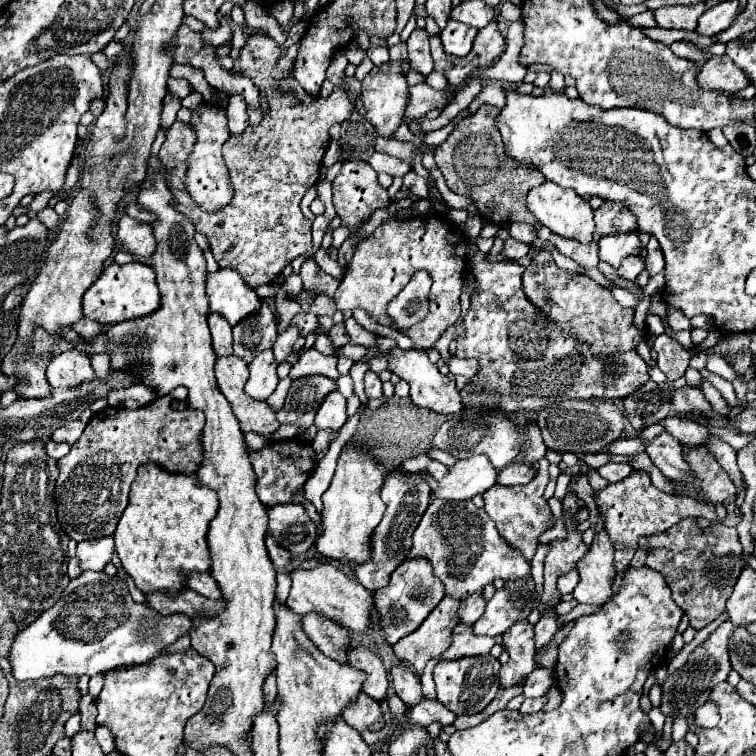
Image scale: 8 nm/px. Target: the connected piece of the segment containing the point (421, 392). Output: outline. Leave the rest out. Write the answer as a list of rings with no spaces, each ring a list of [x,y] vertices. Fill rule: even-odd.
[[[396,347],[390,351],[388,357],[390,357],[388,363],[390,363],[392,373],[396,373],[398,377],[402,377],[410,383],[410,397],[418,407],[430,409],[434,413],[444,413],[444,415],[454,415],[464,409],[464,403],[460,399],[460,393],[456,389],[454,379],[442,375],[438,371],[438,367],[428,361],[428,355],[424,351],[402,351]]]

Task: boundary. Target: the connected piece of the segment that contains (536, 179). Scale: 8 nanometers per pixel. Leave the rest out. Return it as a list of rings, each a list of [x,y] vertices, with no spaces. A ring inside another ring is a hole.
[[[482,105],[474,115],[460,119],[454,131],[448,135],[446,143],[442,143],[436,149],[434,153],[436,167],[442,171],[450,191],[468,197],[478,207],[484,221],[502,227],[514,221],[540,225],[526,207],[526,195],[530,189],[546,183],[546,177],[542,177],[542,173],[536,167],[518,163],[504,153],[502,137],[496,127],[498,115],[500,115],[498,107]]]

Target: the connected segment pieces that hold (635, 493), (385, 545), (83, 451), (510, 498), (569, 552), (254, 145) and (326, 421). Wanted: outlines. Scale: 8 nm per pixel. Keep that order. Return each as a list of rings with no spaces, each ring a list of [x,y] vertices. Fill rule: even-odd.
[[[634,471],[634,473],[630,473],[626,479],[614,483],[614,485],[606,485],[606,487],[600,489],[600,491],[594,491],[594,493],[592,493],[592,499],[594,499],[596,509],[600,511],[600,515],[606,519],[606,533],[608,533],[612,545],[614,545],[614,569],[616,569],[616,571],[628,569],[628,565],[630,565],[634,553],[636,553],[638,549],[638,539],[640,539],[640,537],[648,537],[648,535],[662,533],[662,531],[666,531],[668,527],[672,527],[672,525],[676,525],[678,521],[682,521],[684,517],[704,517],[704,519],[708,519],[708,521],[712,521],[712,523],[721,523],[729,527],[735,527],[741,521],[741,516],[735,516],[733,512],[728,512],[728,508],[733,508],[733,504],[736,504],[735,502],[729,504],[727,507],[727,516],[720,520],[718,519],[718,515],[716,515],[716,511],[714,511],[714,507],[710,507],[710,505],[700,505],[698,501],[692,501],[692,497],[676,497],[676,495],[670,495],[670,493],[664,493],[664,491],[656,489],[656,487],[650,483],[648,473],[644,473],[644,471]]]
[[[394,469],[388,477],[388,481],[382,487],[382,501],[386,505],[384,517],[380,525],[372,531],[372,541],[370,541],[370,559],[364,565],[352,565],[352,571],[356,579],[368,589],[376,591],[388,585],[392,571],[406,559],[406,555],[412,549],[412,533],[418,527],[426,507],[428,507],[428,493],[430,487],[424,483],[426,473],[414,473],[410,481],[404,481],[406,471],[404,469]]]
[[[166,395],[134,411],[126,407],[106,407],[94,413],[70,453],[58,461],[60,477],[54,497],[58,503],[58,521],[70,539],[90,541],[114,533],[126,509],[136,469],[144,461],[160,463],[166,471],[198,471],[204,459],[200,445],[204,413],[198,409],[174,411],[170,401],[172,397]]]
[[[542,457],[539,461],[539,470],[536,477],[522,487],[500,487],[500,485],[492,485],[490,491],[486,491],[484,497],[484,511],[492,517],[492,521],[496,523],[496,529],[500,533],[500,537],[514,549],[518,549],[522,553],[522,557],[526,561],[532,561],[536,547],[538,547],[538,537],[548,531],[554,525],[554,515],[548,507],[548,501],[542,497],[546,485],[548,485],[548,461]]]
[[[566,495],[564,501],[564,511],[566,511],[566,531],[568,531],[568,539],[566,541],[552,541],[550,551],[546,555],[544,561],[544,593],[540,597],[542,605],[554,607],[560,603],[560,591],[556,589],[556,579],[568,571],[572,571],[576,567],[576,563],[584,557],[586,545],[582,543],[582,535],[576,531],[576,523],[574,523],[574,513],[576,513],[576,497],[574,495]]]
[[[254,35],[248,37],[240,59],[234,63],[236,73],[248,73],[256,81],[260,93],[270,103],[270,113],[264,115],[256,129],[248,127],[242,135],[232,135],[224,143],[222,155],[236,189],[230,205],[226,205],[220,213],[204,213],[190,199],[190,195],[186,195],[186,157],[196,141],[186,123],[176,121],[168,129],[166,141],[158,153],[162,167],[168,171],[166,181],[172,191],[172,207],[186,215],[198,233],[208,237],[218,265],[236,269],[252,289],[272,283],[292,259],[312,249],[312,223],[302,215],[300,201],[320,175],[322,157],[330,143],[328,129],[334,123],[346,121],[354,111],[354,103],[348,99],[342,87],[334,87],[328,99],[318,99],[296,85],[292,69],[286,73],[286,77],[272,79],[270,73],[282,53],[284,49],[272,37]]]
[[[332,391],[322,407],[318,409],[316,413],[316,419],[314,419],[314,425],[318,429],[330,429],[330,431],[340,431],[340,427],[348,421],[348,415],[346,415],[346,399],[338,393],[338,391]]]

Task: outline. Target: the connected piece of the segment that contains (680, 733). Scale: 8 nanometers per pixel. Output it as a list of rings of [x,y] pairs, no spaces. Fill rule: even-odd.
[[[678,715],[678,717],[675,719],[675,722],[673,723],[672,729],[672,739],[674,742],[684,738],[684,736],[689,731],[689,725],[686,719]]]

